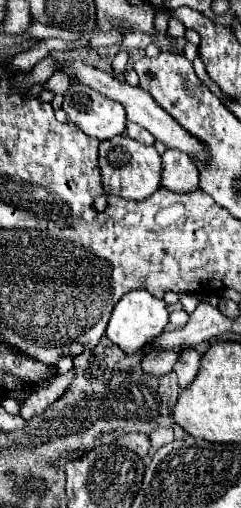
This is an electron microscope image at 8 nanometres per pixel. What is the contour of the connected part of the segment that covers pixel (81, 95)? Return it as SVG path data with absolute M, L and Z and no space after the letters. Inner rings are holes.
M72 84L64 94L62 108L72 124L98 140L108 140L126 130L124 106L90 90L86 84Z

